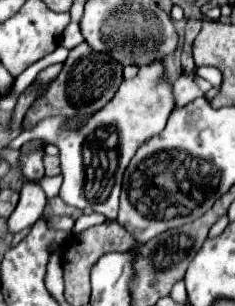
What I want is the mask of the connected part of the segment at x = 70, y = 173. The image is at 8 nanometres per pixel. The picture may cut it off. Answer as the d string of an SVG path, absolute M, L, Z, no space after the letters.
M158 59L150 65L142 65L136 77L124 79L114 99L98 113L88 117L88 121L84 121L80 129L68 129L66 117L46 117L44 121L38 121L34 129L22 131L18 139L22 141L22 145L32 139L54 143L60 149L60 167L64 175L60 197L76 209L90 207L92 211L104 213L110 221L114 221L118 215L122 175L128 161L148 137L164 129L172 109L172 85L166 79L164 59Z

